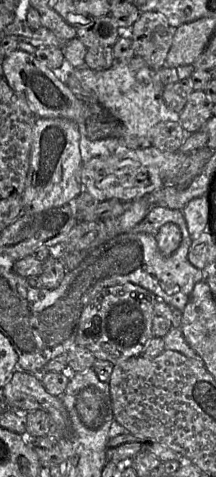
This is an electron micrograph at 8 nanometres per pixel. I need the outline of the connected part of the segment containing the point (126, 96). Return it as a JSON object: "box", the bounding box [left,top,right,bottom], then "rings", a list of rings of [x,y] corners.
{"box":[70,57,166,163],"rings":[[[134,57],[129,62],[116,62],[103,71],[93,71],[90,68],[70,69],[73,76],[81,85],[94,91],[101,106],[124,126],[124,135],[119,138],[106,138],[91,141],[86,134],[81,134],[79,150],[82,163],[90,161],[97,156],[114,154],[118,146],[129,149],[150,147],[148,131],[160,122],[159,109],[166,105],[163,100],[165,85],[153,80],[154,69],[141,57]]]}

